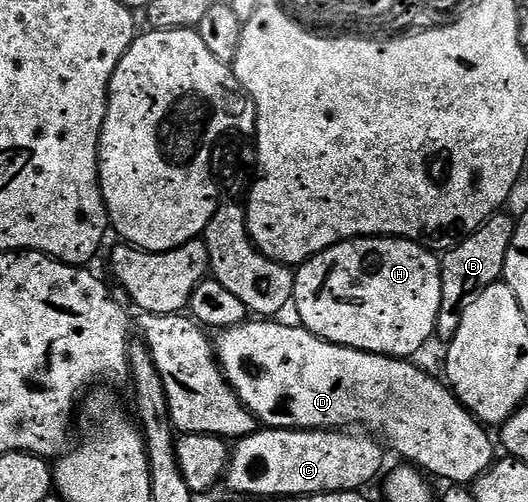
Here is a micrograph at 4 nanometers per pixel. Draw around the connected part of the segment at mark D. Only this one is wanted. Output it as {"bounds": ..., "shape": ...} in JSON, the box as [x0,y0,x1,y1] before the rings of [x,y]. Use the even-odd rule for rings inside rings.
{"bounds":[217,321,497,485],"shape":[[[248,321],[246,323],[242,323],[241,325],[237,325],[236,327],[228,327],[226,329],[220,330],[217,335],[217,358],[219,361],[219,366],[223,369],[223,376],[225,376],[228,381],[231,382],[231,387],[234,391],[239,395],[239,400],[242,401],[246,407],[254,413],[256,419],[259,420],[260,424],[264,428],[267,429],[282,429],[284,431],[334,431],[336,429],[366,429],[368,432],[374,433],[388,448],[392,447],[393,450],[396,451],[397,454],[400,455],[400,460],[406,461],[408,464],[414,465],[418,470],[426,473],[428,476],[434,477],[436,475],[439,479],[448,479],[446,482],[451,485],[471,485],[474,484],[475,480],[479,478],[479,476],[484,475],[484,473],[491,468],[492,463],[496,462],[497,454],[495,455],[495,447],[491,444],[491,439],[487,436],[488,428],[484,426],[484,424],[480,423],[478,419],[475,418],[474,415],[471,414],[470,411],[467,410],[466,407],[463,406],[462,403],[459,402],[458,399],[455,398],[455,392],[451,390],[450,386],[442,378],[434,379],[433,376],[430,375],[427,371],[422,371],[419,367],[414,367],[414,362],[408,361],[407,359],[393,359],[390,355],[374,355],[373,353],[369,353],[368,351],[358,351],[357,349],[353,349],[352,347],[342,347],[341,345],[337,345],[336,343],[327,343],[321,337],[317,337],[313,334],[313,332],[307,330],[306,327],[302,325],[294,325],[295,327],[290,327],[287,323],[275,323],[279,321]]]}

